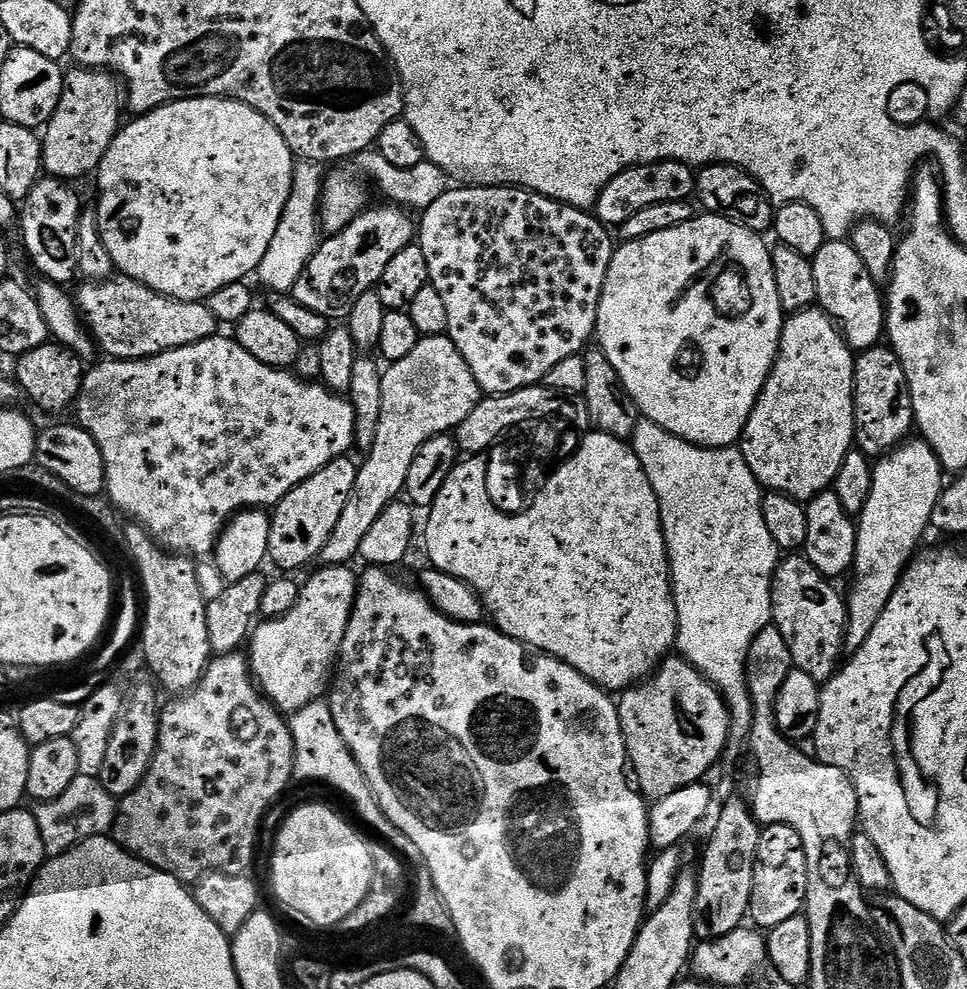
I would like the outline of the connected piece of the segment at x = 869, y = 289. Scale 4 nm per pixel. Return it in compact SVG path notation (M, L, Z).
M828 240L822 250L811 257L811 261L816 304L835 320L849 348L863 350L877 347L886 332L886 300L881 285L876 284L866 266L862 266L862 258L858 258L852 245L844 240Z

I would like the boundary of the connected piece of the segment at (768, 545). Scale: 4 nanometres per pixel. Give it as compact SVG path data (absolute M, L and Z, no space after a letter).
M648 422L637 427L631 437L630 447L632 453L638 458L638 462L642 462L642 470L658 498L658 506L660 507L660 525L664 531L664 545L668 551L668 571L672 581L672 597L676 603L675 651L689 664L693 664L707 678L709 684L713 684L718 689L728 706L731 735L735 739L737 736L740 742L747 741L748 731L752 729L752 699L748 689L747 674L748 651L754 638L758 638L758 634L763 628L772 624L772 575L776 573L777 563L782 556L781 549L776 547L774 538L770 538L770 532L766 530L766 522L762 518L762 485L756 481L750 466L746 466L746 458L736 446L731 448L699 448L696 444L691 444L674 434L664 432L658 425Z

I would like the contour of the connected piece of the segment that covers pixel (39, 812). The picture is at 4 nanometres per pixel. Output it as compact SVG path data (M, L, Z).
M81 774L70 782L70 787L58 798L47 802L40 802L35 805L34 815L38 822L38 830L44 839L44 851L49 857L60 856L68 852L73 846L80 843L82 833L91 838L109 833L114 826L116 819L117 801L100 784L95 775L87 776Z

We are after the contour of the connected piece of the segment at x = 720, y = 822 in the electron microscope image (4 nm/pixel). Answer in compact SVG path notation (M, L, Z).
M728 800L720 808L716 816L716 825L704 844L704 857L700 860L700 880L695 881L696 901L694 902L694 930L700 940L716 940L720 936L730 934L734 929L741 927L748 916L750 906L750 894L754 882L754 870L756 869L756 851L760 845L762 828L757 824L751 807L740 800Z

